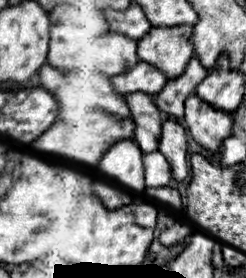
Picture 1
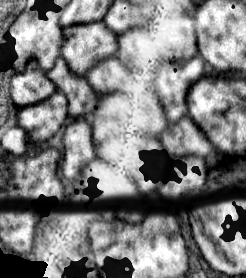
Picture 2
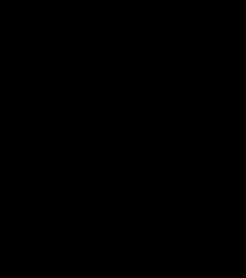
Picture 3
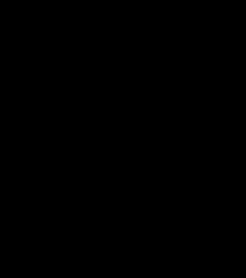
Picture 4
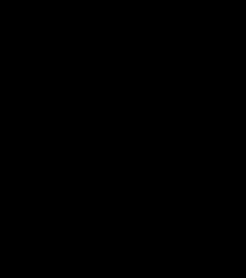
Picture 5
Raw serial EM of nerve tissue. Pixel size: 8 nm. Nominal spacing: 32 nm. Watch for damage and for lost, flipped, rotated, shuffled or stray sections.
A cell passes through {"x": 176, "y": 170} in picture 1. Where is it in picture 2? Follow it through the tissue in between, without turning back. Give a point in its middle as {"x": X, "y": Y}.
{"x": 79, "y": 149}

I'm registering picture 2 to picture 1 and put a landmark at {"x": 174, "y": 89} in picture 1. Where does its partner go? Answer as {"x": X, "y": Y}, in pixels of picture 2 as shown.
{"x": 79, "y": 88}

